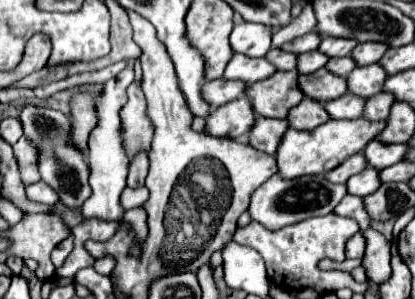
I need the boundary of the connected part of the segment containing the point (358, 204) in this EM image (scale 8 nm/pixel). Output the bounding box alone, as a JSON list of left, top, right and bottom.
[334,194,370,230]

